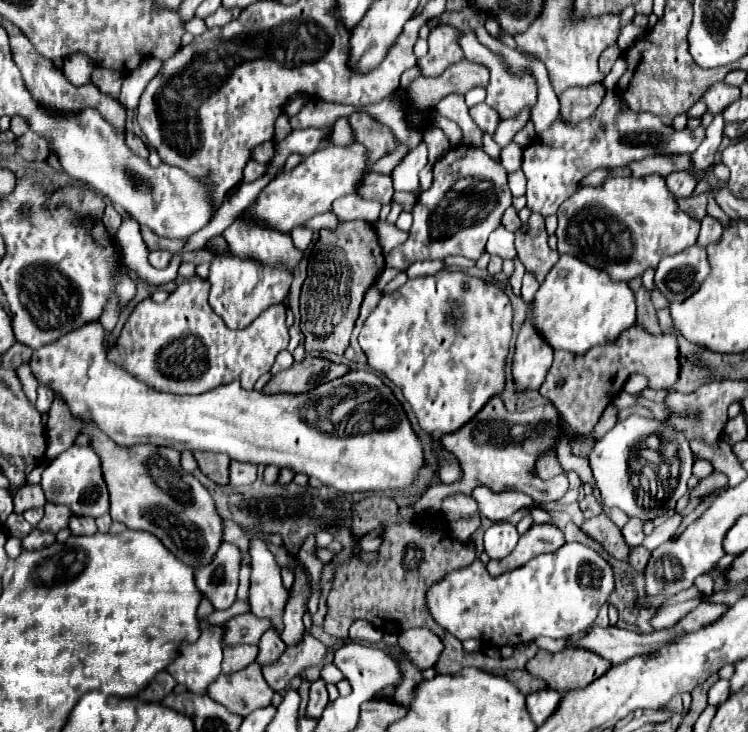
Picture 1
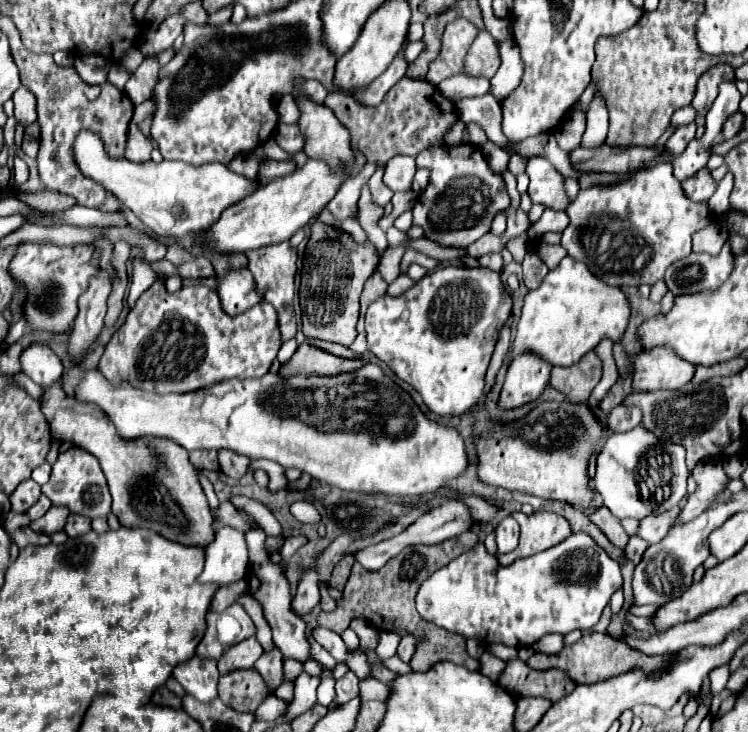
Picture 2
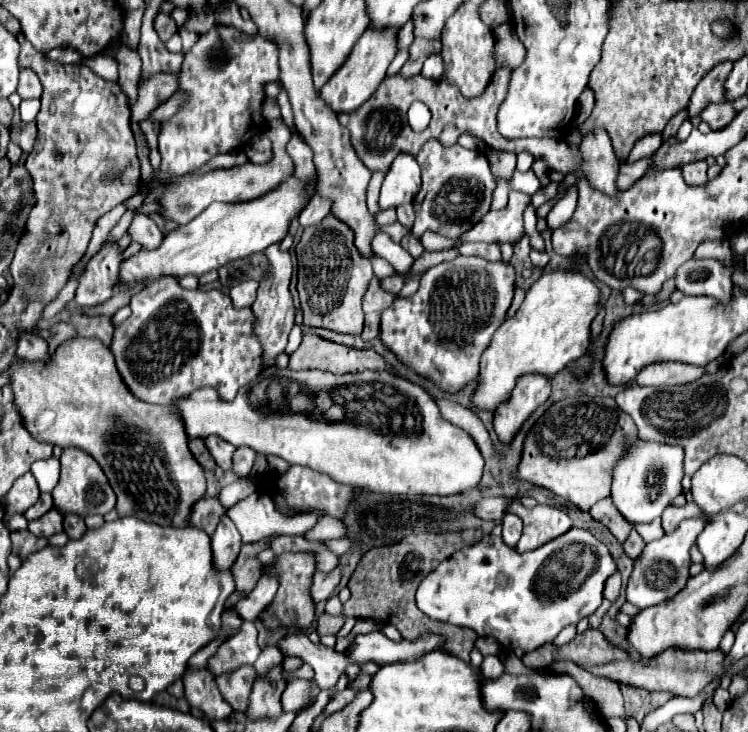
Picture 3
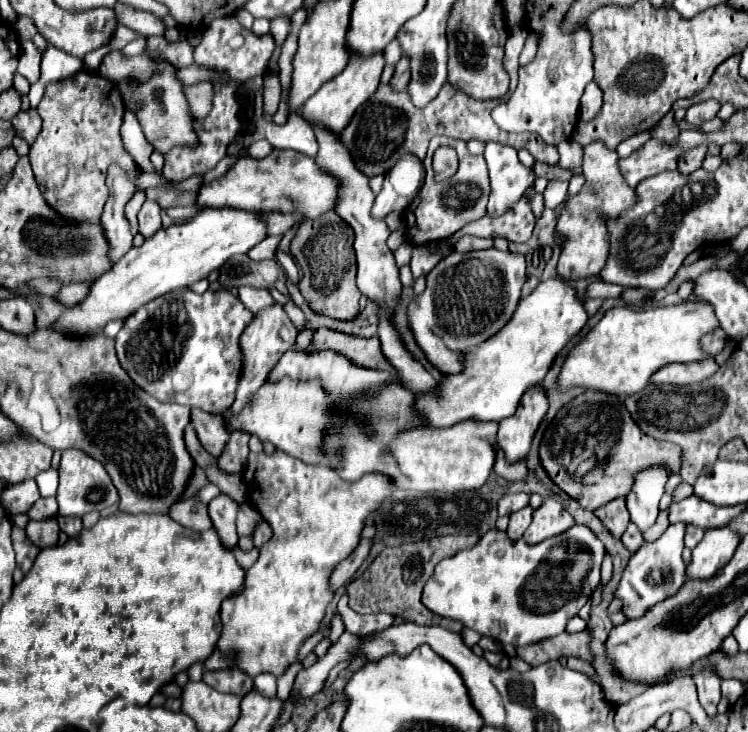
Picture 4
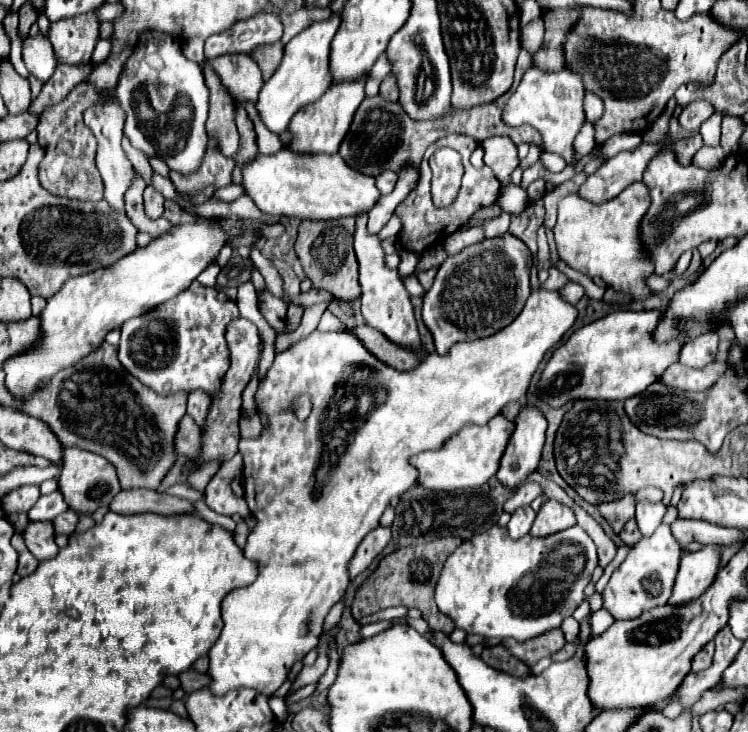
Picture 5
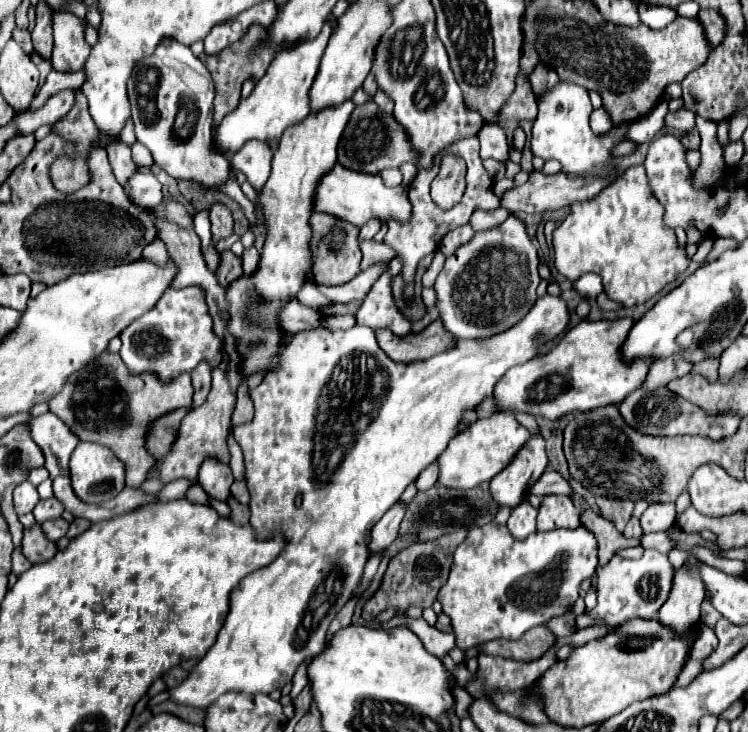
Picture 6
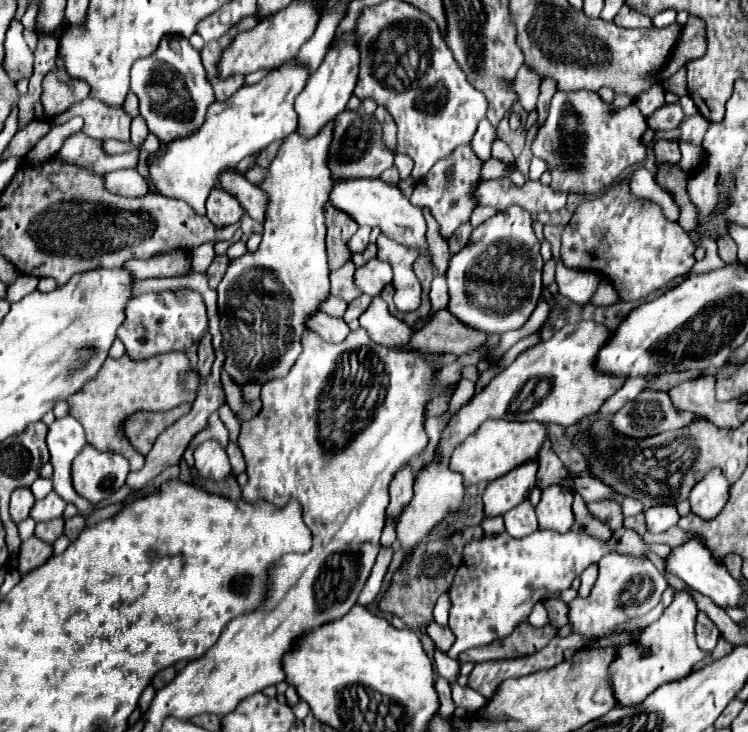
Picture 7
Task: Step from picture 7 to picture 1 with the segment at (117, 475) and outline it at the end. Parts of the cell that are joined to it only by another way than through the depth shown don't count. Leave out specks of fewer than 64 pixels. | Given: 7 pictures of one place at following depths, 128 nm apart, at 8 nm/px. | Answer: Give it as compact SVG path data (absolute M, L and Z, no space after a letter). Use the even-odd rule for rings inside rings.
M72 444L58 458L54 458L46 470L42 472L42 490L46 494L46 502L68 506L76 516L104 516L110 510L108 490L100 470L100 458L92 450L92 446Z

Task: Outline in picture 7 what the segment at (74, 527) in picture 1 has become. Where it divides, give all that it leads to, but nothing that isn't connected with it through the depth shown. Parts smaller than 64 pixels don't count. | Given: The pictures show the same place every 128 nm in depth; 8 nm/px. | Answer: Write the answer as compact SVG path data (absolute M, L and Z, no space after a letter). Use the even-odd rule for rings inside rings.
M54 518L54 520L48 520L48 522L38 522L34 536L38 540L44 540L46 544L52 544L62 534L62 528L64 528L62 518Z

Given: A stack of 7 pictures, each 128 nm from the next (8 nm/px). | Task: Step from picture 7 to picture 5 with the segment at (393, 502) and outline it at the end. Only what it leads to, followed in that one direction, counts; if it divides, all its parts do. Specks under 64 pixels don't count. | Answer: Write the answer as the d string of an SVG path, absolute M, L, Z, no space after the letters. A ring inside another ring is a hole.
M378 526L376 530L372 530L358 546L356 556L352 558L352 562L348 564L350 570L350 578L356 578L358 574L362 574L372 560L388 546L388 542L392 540L392 530L388 526Z

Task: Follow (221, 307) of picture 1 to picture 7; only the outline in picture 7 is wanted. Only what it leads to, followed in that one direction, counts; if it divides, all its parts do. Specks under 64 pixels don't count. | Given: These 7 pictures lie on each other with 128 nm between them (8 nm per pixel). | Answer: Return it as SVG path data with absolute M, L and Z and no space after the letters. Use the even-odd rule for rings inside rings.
M316 312L308 320L308 328L312 332L320 334L326 342L342 342L350 334L350 328L342 318L328 316L326 312Z

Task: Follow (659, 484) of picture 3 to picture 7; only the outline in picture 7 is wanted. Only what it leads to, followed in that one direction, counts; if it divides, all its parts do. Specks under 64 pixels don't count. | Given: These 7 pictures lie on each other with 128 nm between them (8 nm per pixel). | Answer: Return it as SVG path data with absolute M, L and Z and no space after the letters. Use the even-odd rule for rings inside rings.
M662 504L662 506L648 508L644 514L646 514L648 532L652 532L652 534L666 532L668 528L676 526L676 522L678 522L678 518L680 518L676 506L672 506L672 504Z

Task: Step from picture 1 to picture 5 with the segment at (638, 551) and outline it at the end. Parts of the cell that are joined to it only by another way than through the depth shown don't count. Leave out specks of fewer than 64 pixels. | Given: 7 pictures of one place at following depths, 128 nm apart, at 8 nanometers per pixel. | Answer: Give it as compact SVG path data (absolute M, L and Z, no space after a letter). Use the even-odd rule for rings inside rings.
M634 518L626 522L624 530L620 532L620 538L622 538L622 542L624 542L624 544L632 544L632 546L642 538L642 534L640 534L640 530L638 530L638 526L636 526L636 520L634 520Z

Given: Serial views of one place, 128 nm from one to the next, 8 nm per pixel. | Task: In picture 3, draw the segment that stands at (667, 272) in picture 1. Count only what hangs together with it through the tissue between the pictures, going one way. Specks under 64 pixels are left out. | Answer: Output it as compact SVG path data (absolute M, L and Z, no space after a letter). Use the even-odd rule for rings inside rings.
M688 260L676 272L676 286L686 296L712 296L722 304L732 300L732 272L718 260Z

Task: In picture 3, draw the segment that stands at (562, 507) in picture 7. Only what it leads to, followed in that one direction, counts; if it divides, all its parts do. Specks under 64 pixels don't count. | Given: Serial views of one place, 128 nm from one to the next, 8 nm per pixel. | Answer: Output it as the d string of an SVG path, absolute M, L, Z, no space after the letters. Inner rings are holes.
M514 502L510 506L510 512L518 514L524 522L522 538L516 544L518 552L534 550L572 528L572 520L568 518L568 514L548 504L540 504L528 510L520 502Z

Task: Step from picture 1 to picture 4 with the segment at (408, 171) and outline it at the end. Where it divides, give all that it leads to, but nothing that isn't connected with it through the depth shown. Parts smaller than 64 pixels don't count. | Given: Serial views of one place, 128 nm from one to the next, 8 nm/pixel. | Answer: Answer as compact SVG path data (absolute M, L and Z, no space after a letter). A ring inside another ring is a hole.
M386 176L384 188L382 188L382 192L376 196L376 202L374 202L374 206L372 206L372 218L374 218L374 220L384 220L386 214L390 214L390 212L402 212L402 210L412 202L414 196L416 196L416 194L412 194L412 196L402 196L402 194L398 194L398 190L390 184L390 180L388 180L388 176Z

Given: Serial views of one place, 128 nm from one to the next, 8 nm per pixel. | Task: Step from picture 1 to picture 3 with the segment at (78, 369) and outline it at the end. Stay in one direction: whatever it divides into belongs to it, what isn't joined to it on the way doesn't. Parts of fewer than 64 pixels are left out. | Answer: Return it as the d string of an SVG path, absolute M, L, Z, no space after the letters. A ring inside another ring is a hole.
M108 242L102 250L88 262L84 274L78 280L74 300L80 306L94 306L108 300L114 292L114 284L118 280L118 270L122 262L122 250L118 242ZM272 366L272 368L266 368L252 384L246 384L244 388L240 388L238 396L232 402L226 402L226 400L218 398L214 388L202 388L202 390L192 392L186 400L180 400L178 408L180 408L180 414L182 414L184 426L186 426L186 434L190 438L218 436L218 438L222 438L222 440L226 440L226 442L230 442L234 446L250 446L252 450L256 450L260 454L276 454L276 456L284 458L288 464L308 466L312 470L328 474L332 480L336 480L340 484L362 488L362 490L368 490L368 492L380 492L380 494L438 494L438 496L460 494L460 492L476 488L480 484L482 472L484 472L484 458L480 456L478 444L472 440L472 436L468 436L468 432L464 432L460 426L454 426L452 422L444 420L440 416L440 410L438 410L436 402L432 400L432 396L424 388L420 388L420 386L416 386L416 384L412 384L412 382L408 382L408 380L388 372L388 370L382 370L382 372L366 370L366 372L356 372L356 374L334 376L334 374L322 372L322 370L300 370L300 372L294 372L290 368L282 370L278 366ZM328 412L338 412L338 418L336 420L330 418Z

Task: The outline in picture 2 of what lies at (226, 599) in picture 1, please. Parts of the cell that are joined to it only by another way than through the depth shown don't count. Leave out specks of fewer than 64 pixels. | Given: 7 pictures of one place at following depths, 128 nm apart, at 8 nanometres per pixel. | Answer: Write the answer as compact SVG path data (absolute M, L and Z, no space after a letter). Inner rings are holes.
M232 526L216 532L212 544L206 546L206 566L200 582L214 582L218 586L240 580L248 570L248 550L244 534Z

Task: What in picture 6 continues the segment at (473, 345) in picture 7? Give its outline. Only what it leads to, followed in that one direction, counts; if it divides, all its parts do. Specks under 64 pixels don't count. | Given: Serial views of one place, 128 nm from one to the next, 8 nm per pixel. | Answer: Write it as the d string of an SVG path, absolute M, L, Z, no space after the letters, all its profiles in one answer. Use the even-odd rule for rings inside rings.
M440 318L426 326L422 332L396 336L390 330L378 330L376 340L380 348L396 362L412 362L412 360L428 360L448 348L456 346L456 340L444 332Z

